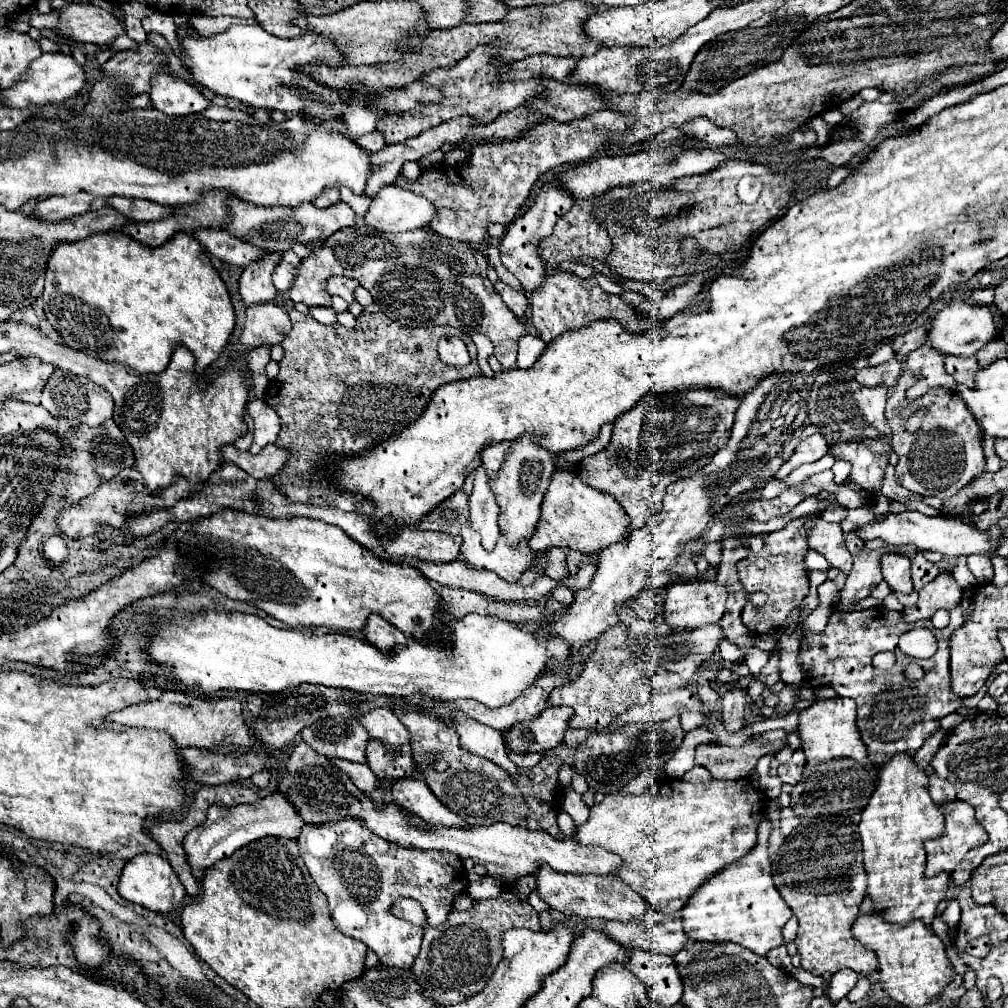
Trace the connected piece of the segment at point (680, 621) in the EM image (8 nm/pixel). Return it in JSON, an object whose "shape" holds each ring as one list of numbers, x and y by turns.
{"shape":[[678,582,666,592,664,614,672,628,700,628,720,622,726,604,726,588,718,582]]}

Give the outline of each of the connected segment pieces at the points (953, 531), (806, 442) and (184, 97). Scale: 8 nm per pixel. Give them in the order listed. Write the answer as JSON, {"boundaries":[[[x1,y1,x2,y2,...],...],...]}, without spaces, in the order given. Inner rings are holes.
{"boundaries":[[[902,512,902,514,888,514,888,518,884,522,874,522,874,524,866,524,860,526,858,530,860,538,872,540,872,538,882,538,884,542,892,544,892,546,906,546,906,544,916,544,918,550,934,550,940,552,944,556,972,556,972,554,986,554,986,556,996,556,998,546,1002,544,1000,540,992,546,990,542,990,534,988,532,980,532,978,528,972,528,960,520,950,520,944,516,938,518,930,518,924,516,920,512]],[[814,434,814,436,808,436,804,440,800,440,800,444,796,446,794,454,790,456,790,460,780,468,780,472,776,474,776,478,784,478,788,476,794,468,798,468,800,464,806,464,806,462,816,462,820,460,822,456,828,454,828,442,820,436,820,434]],[[164,72,152,76,150,80,150,102,152,108,168,114,168,116,186,116,194,112,202,112,208,108,208,100,198,92,196,86,172,78]]]}

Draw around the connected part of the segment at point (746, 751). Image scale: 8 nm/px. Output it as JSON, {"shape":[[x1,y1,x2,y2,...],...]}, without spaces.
{"shape":[[748,742,740,748,700,744,696,748,696,764,704,766,716,780,740,780,752,772,762,754,764,748,756,742]]}

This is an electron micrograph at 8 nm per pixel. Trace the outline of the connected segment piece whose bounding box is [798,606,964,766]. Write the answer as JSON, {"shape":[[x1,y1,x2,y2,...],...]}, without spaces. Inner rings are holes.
{"shape":[[956,606,952,612,950,612,950,624,948,628,944,630,936,630,936,628,930,628,934,630,934,636,938,638,938,652,934,658,928,658,928,660,918,660,918,666,926,672,924,678,920,680,906,680,902,670,906,664,910,664,910,656,904,656,896,642,900,638,900,634,908,632,912,628,912,624,906,624,902,622,900,614,896,618,896,612,888,612,888,622,884,620,884,614,878,614,874,610,866,610,866,612,832,612,830,618,828,618,828,626,826,630,820,633,808,632,804,636,803,644,801,644,800,652,798,654,798,664,802,666,804,670,804,678,809,681,812,688,818,686,830,686,840,698,852,698,852,700,860,700,860,696,864,696,858,704,858,728,860,728,860,734,862,734,862,740,868,748,868,756,870,760,880,766,888,760,892,760,892,756,900,754,900,752,908,752,908,756,914,756,918,752,918,748,924,744,926,738,930,738,934,732,938,732,940,724,938,720,942,720,944,716,956,712,960,706,962,706,962,698,958,698,956,694,952,694,950,690,950,670,948,670,948,658,950,658,950,636,956,628,960,628,964,624,964,618,962,618,962,610,960,606],[880,650,892,650,896,652,896,666,890,670,892,674,890,676,880,676,880,672,872,666,872,656,878,654]]}

